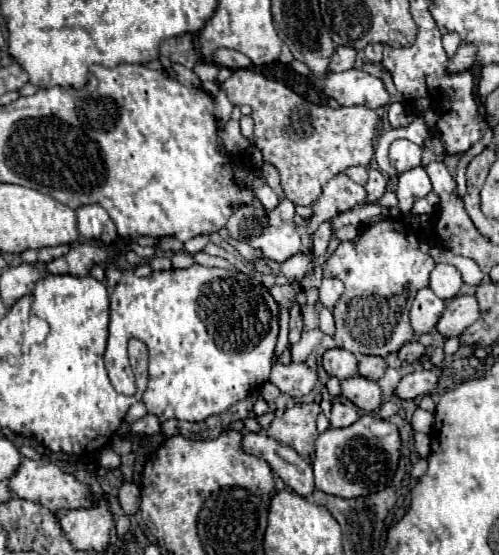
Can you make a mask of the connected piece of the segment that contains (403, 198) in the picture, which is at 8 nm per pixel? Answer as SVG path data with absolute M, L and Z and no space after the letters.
M422 166L412 168L404 174L398 176L398 188L396 188L396 196L398 196L398 206L394 208L394 212L398 216L404 216L410 212L412 204L418 198L424 198L426 194L432 192L432 184L430 178L426 174L426 170Z

